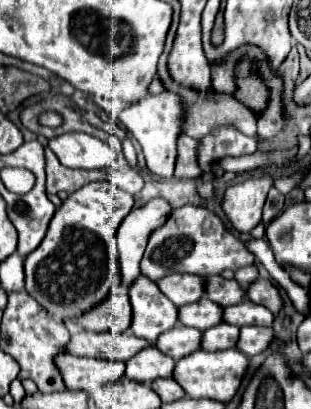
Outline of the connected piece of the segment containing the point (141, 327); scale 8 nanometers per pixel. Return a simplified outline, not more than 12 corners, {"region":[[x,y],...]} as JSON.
{"region":[[156,282],[130,288],[130,330],[156,342],[178,324],[178,308]]}

